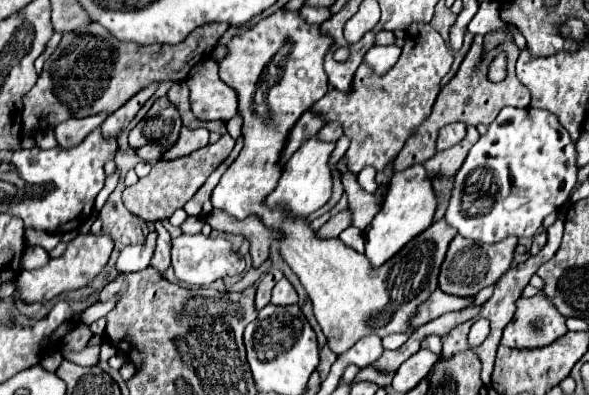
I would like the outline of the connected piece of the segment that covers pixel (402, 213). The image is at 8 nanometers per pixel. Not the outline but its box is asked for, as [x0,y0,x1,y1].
[365,165,437,267]

